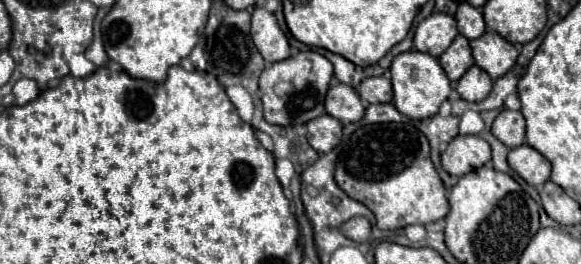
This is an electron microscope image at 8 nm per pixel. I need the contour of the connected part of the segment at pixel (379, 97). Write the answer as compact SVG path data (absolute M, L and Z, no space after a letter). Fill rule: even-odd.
M374 76L374 78L362 80L362 84L356 88L356 92L360 94L360 98L366 104L392 102L392 84L390 84L390 78L386 78L386 76Z

